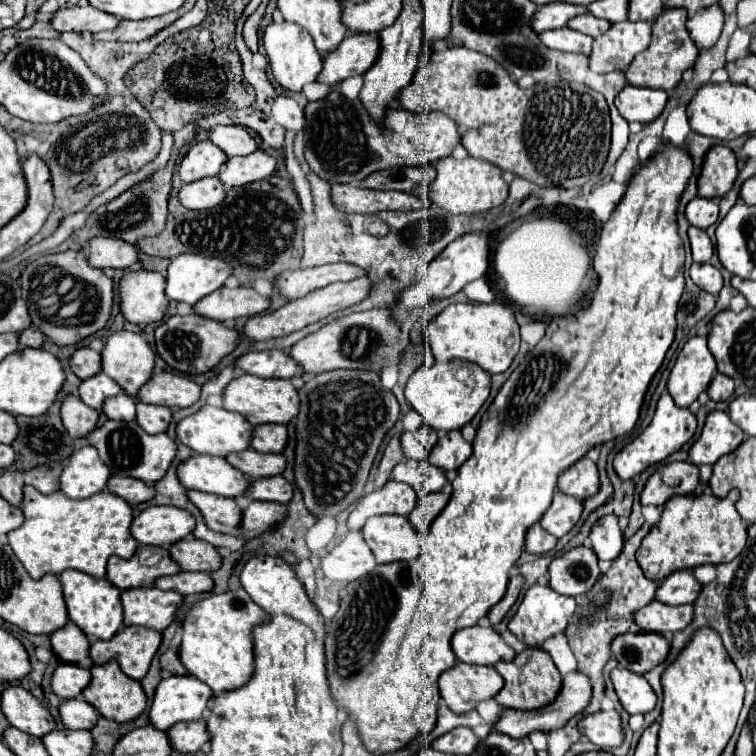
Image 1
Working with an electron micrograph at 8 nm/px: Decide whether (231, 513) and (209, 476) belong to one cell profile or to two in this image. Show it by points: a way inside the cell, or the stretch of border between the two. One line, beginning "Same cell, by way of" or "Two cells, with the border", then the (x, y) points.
Two cells, with the border (187, 490), (198, 490), (206, 492), (207, 494), (214, 494), (227, 498), (235, 498)

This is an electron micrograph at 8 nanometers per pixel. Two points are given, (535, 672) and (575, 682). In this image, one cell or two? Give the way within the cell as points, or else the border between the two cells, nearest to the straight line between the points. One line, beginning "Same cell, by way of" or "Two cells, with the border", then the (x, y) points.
Two cells, with the border (505, 708), (531, 711), (545, 707), (557, 698), (563, 678)

